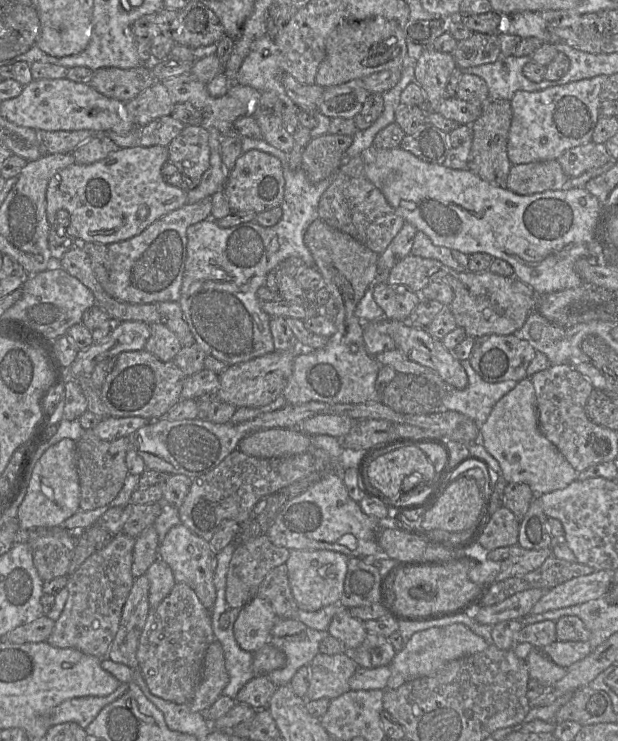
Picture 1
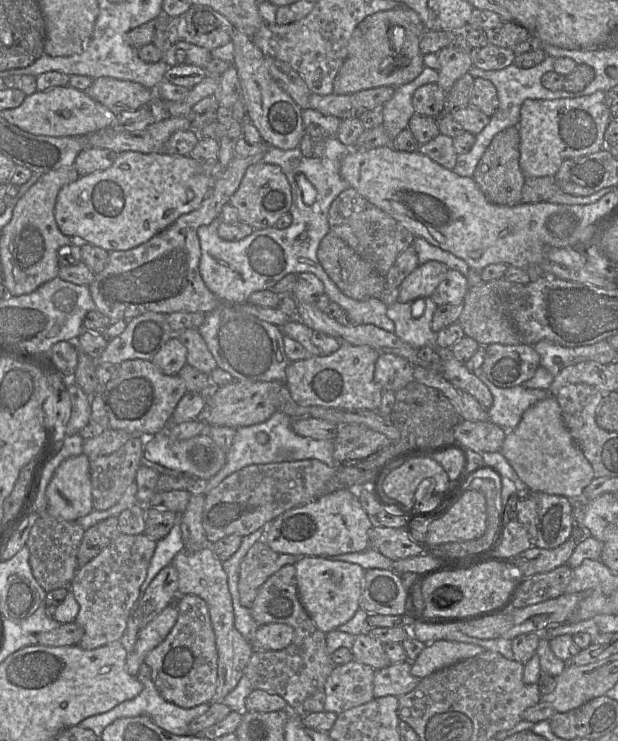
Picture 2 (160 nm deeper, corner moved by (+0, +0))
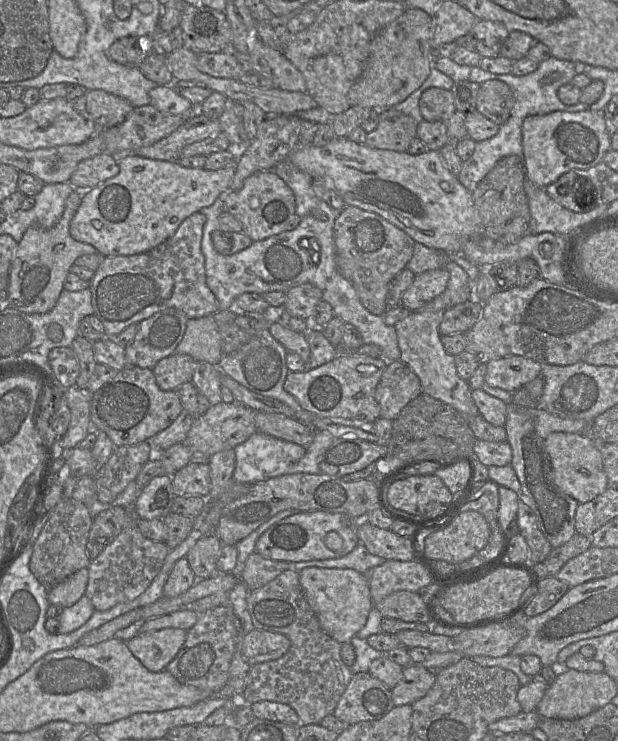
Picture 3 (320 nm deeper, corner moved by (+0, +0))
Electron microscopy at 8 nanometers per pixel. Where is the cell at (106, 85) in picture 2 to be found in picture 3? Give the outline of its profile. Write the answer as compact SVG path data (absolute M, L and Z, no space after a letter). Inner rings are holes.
M100 89L87 90L72 103L80 115L94 122L97 131L122 124L134 108L126 99Z

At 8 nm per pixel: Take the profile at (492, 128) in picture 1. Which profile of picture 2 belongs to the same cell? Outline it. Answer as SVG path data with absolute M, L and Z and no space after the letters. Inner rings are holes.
M518 126L508 127L496 134L479 160L472 178L486 197L496 205L514 206L521 203L525 177L519 165L520 135Z

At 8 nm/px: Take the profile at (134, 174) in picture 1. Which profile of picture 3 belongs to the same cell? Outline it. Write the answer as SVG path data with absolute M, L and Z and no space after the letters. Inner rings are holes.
M136 155L118 156L119 173L91 189L83 191L81 204L70 221L73 239L93 246L104 257L130 256L147 252L173 236L180 224L230 190L236 166L218 170L189 168L178 162L154 160Z

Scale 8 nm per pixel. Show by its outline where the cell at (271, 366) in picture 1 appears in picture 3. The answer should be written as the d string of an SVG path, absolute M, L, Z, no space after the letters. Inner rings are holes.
M236 401L211 405L204 414L195 418L184 442L192 452L192 461L207 461L215 453L234 449L245 442L257 431L256 412Z

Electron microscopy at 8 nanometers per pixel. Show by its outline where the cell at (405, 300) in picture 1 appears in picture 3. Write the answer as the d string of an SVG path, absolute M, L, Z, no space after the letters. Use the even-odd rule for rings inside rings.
M417 310L395 324L401 361L418 377L423 393L449 404L466 418L477 416L480 413L472 398L472 389L468 382L459 376L455 356L446 352L442 344L439 331L441 320L440 312Z

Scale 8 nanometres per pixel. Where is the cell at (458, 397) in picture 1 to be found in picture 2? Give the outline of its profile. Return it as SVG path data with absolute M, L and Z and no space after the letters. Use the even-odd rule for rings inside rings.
M481 368L474 373L493 396L493 404L488 409L490 421L506 431L519 424L529 407L549 396L548 390L529 389L523 385L510 388L498 387L485 376Z

